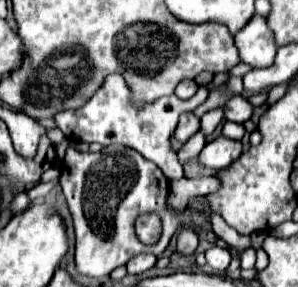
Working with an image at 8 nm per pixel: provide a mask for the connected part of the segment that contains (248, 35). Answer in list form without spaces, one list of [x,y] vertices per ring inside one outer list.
[[[252,16],[252,20],[234,36],[240,60],[252,68],[266,68],[274,62],[276,44],[266,18]]]

